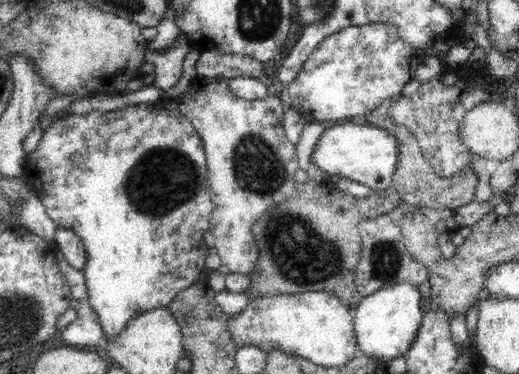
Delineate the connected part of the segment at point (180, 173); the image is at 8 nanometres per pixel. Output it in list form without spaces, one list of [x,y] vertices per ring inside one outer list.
[[[162,97],[155,103],[134,104],[115,111],[91,111],[85,115],[69,115],[53,122],[43,130],[36,149],[28,154],[25,181],[31,185],[36,195],[46,207],[48,216],[61,227],[73,230],[83,242],[87,252],[87,263],[83,265],[83,275],[87,284],[87,298],[95,310],[106,341],[112,340],[139,313],[153,308],[166,307],[173,297],[197,280],[206,277],[207,269],[200,263],[203,251],[203,235],[209,231],[214,203],[208,183],[205,150],[197,130],[189,119],[178,110],[179,101],[175,98]]]

